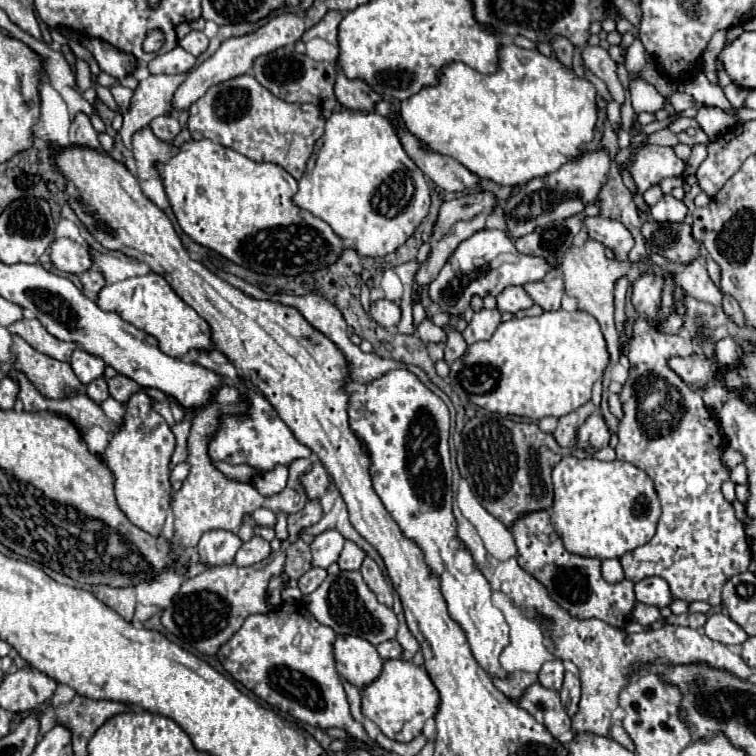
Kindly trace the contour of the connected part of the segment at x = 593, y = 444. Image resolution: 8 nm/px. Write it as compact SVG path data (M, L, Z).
M594 412L580 428L578 428L578 448L594 448L600 450L608 446L610 430L606 426L606 420L602 420L600 412Z

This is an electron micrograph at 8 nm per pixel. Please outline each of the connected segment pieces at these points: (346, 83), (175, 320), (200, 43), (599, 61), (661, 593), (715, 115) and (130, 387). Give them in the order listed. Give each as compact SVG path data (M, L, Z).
M336 64L336 98L344 108L350 110L372 110L374 102L380 100L380 96L364 82L364 80L350 80L342 76L342 68Z
M150 272L146 276L134 276L116 284L108 284L98 294L98 306L106 312L116 312L124 322L136 326L138 330L144 330L146 334L158 338L160 350L168 356L182 358L190 350L208 352L214 348L210 326L194 308L190 308L166 282L164 276L158 276L156 272Z
M192 30L192 32L186 34L178 44L180 44L186 52L190 52L192 56L200 56L200 54L208 48L208 38L204 36L204 32Z
M584 46L582 50L582 60L584 64L600 78L606 82L612 98L622 106L624 104L624 88L618 82L616 76L616 62L610 58L608 50L604 50L602 46Z
M660 576L640 580L634 586L634 592L636 592L636 600L644 604L652 604L656 608L664 608L674 602L674 596L670 596L670 586Z
M702 106L700 112L696 114L696 120L698 120L698 126L708 134L710 140L716 140L718 136L722 136L722 132L728 132L736 122L724 110L710 108L710 106Z
M116 376L116 378L110 378L108 380L108 392L110 392L110 396L114 398L114 400L118 400L118 402L126 402L128 398L130 398L130 394L134 394L134 392L138 392L142 386L138 386L134 380L130 380L130 378L126 378L126 376Z

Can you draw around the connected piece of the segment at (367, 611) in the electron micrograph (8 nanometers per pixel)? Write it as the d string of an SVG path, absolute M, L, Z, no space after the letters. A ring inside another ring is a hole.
M342 570L336 576L328 574L326 580L312 594L302 598L302 602L320 624L330 626L338 636L344 636L344 634L360 636L376 646L380 642L392 640L398 630L398 620L392 608L386 608L376 600L374 592L366 588L366 582L362 580L362 574L358 570L350 570L350 572Z

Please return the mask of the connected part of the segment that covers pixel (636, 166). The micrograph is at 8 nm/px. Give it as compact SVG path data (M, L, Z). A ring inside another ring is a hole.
M648 144L638 150L630 172L638 192L646 192L650 186L660 184L660 180L668 176L680 178L684 174L684 162L674 154L672 148Z

